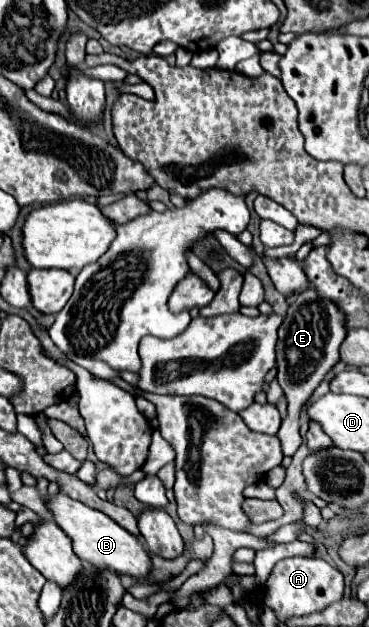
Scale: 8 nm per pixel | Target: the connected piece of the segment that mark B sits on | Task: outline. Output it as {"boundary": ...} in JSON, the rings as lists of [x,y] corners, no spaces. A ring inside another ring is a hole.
{"boundary":[[[61,492],[55,494],[53,498],[47,496],[47,504],[55,516],[55,522],[63,528],[63,532],[67,532],[67,536],[71,536],[75,554],[81,560],[85,560],[97,568],[107,568],[117,574],[127,574],[137,580],[143,580],[149,576],[149,572],[153,568],[149,550],[141,544],[141,540],[137,536],[127,532],[123,526],[119,526],[107,514],[103,514],[87,504],[81,504],[79,500],[73,500]]]}

